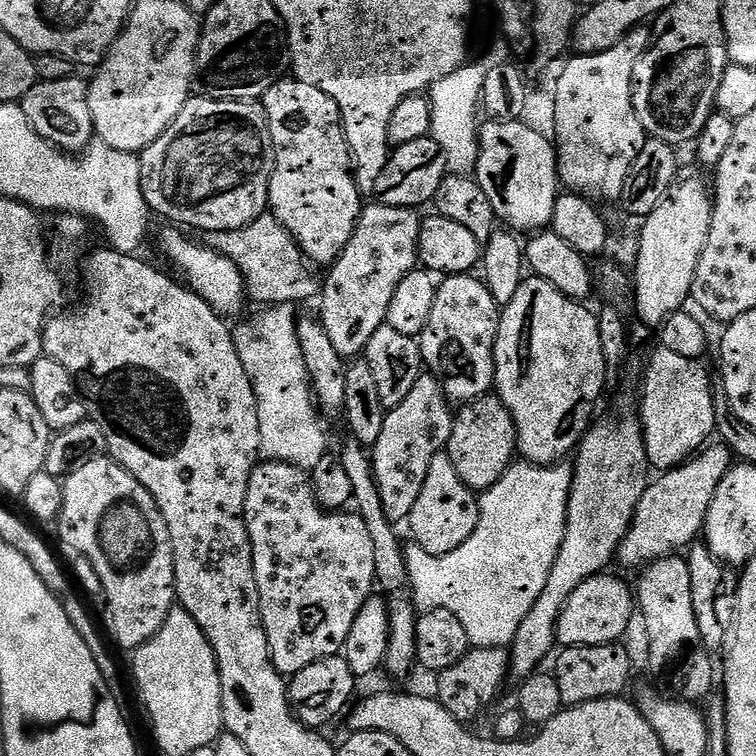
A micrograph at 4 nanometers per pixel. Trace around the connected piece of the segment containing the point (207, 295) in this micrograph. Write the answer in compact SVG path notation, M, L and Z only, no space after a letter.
M168 226L160 236L160 252L172 263L171 271L180 272L179 279L201 296L221 318L238 315L244 308L244 300L246 301L246 285L235 259L228 254L223 256L212 248L203 248L202 245L187 240L183 234L185 235L183 231Z

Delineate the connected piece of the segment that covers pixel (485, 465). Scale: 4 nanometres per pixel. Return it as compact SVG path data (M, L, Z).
M485 394L477 400L467 401L461 408L464 409L452 417L446 454L450 462L454 462L454 470L458 470L458 478L462 478L465 486L482 494L494 486L494 482L498 482L498 478L502 478L504 471L514 463L517 455L516 427L510 410L506 410L495 394Z

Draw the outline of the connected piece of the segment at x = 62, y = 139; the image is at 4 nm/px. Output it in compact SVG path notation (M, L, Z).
M64 76L61 80L41 79L22 98L22 107L32 128L49 144L69 153L76 154L94 140L88 84L76 76Z

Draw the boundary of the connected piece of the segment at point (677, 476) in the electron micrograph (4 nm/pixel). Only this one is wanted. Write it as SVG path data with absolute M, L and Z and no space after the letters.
M716 442L697 452L684 464L657 475L660 477L645 487L636 512L632 515L632 525L620 544L618 564L620 560L622 567L640 570L653 560L679 553L679 548L687 549L693 543L691 540L703 533L710 502L714 502L714 490L718 490L718 482L722 482L733 464L730 449Z

